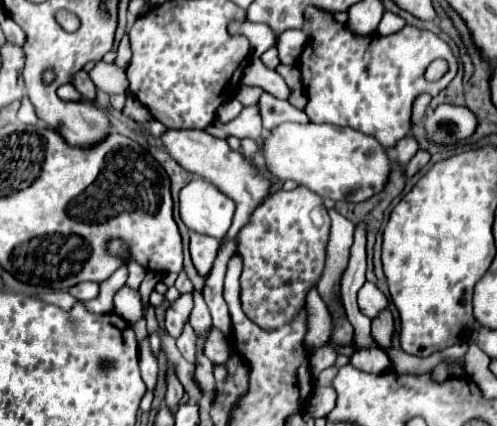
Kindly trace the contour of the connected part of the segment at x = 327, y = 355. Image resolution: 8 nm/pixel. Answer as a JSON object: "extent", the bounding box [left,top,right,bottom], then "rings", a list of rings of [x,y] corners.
{"extent":[311,347,337,377],"rings":[[[321,347],[311,355],[311,371],[313,377],[317,377],[323,369],[331,367],[337,359],[337,351],[333,351],[333,347]]]}

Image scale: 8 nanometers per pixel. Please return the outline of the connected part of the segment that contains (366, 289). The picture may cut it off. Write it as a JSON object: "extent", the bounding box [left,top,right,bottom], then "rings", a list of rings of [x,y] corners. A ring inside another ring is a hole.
{"extent":[359,283,389,319],"rings":[[[365,283],[363,287],[361,287],[361,291],[359,291],[359,309],[367,315],[367,317],[371,317],[371,319],[375,319],[381,311],[385,311],[389,307],[389,301],[387,301],[387,297],[377,289],[377,285],[375,283]]]}

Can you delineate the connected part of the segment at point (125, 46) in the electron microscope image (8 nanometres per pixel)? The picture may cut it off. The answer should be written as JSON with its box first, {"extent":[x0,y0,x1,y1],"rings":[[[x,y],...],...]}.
{"extent":[115,34,132,69],"rings":[[[125,34],[117,47],[117,59],[115,59],[115,64],[121,68],[126,69],[130,63],[132,57],[132,51],[129,43],[129,35]]]}

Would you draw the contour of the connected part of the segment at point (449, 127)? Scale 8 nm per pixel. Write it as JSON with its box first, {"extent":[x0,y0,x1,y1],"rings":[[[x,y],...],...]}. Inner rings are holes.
{"extent":[427,105,477,143],"rings":[[[439,105],[427,119],[427,133],[437,143],[455,143],[467,139],[477,129],[477,119],[467,107]]]}

